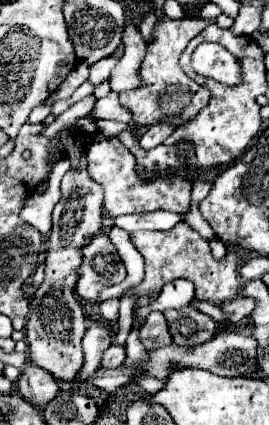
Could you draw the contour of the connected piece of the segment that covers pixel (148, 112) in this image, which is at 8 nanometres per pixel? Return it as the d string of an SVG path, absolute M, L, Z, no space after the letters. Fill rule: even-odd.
M167 16L155 24L155 38L147 46L147 54L143 58L139 78L143 80L143 86L135 90L127 90L119 94L121 106L125 106L133 122L137 126L153 126L153 124L169 124L169 126L181 126L185 120L195 118L209 103L210 92L207 88L199 86L195 80L191 80L179 66L179 56L187 46L189 34L199 34L207 24L215 20L199 20L199 18L183 18L183 20L169 20ZM165 98L173 102L173 114L165 110Z

